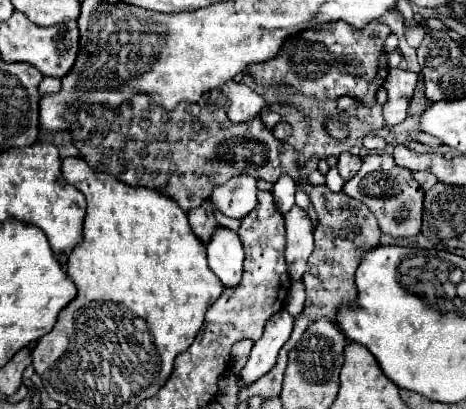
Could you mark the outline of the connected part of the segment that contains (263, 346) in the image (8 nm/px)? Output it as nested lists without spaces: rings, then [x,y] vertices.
[[[281,310],[275,316],[271,316],[271,320],[265,324],[263,336],[253,344],[247,364],[239,372],[239,380],[245,384],[245,388],[257,382],[275,366],[277,354],[291,336],[291,330],[293,330],[293,316],[289,316],[287,310]]]

